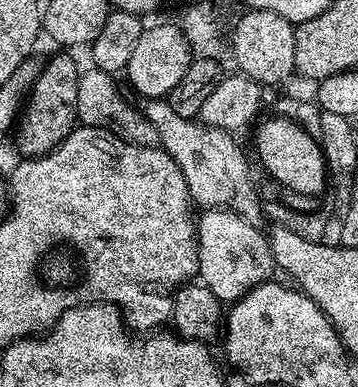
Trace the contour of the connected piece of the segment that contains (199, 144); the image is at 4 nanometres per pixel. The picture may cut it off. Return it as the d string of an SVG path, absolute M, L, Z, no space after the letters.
M166 98L146 100L144 111L146 120L156 126L158 144L180 166L184 182L188 182L190 199L199 209L223 208L225 212L235 212L250 224L263 223L264 207L258 201L258 192L250 177L250 164L229 131L180 118L180 114L172 110L169 99Z

